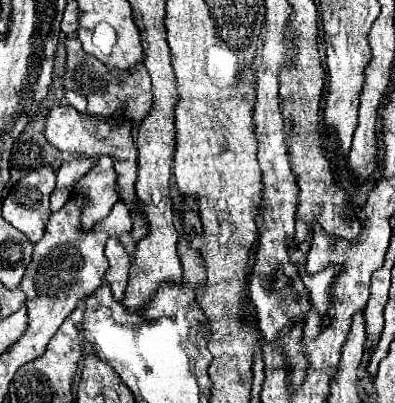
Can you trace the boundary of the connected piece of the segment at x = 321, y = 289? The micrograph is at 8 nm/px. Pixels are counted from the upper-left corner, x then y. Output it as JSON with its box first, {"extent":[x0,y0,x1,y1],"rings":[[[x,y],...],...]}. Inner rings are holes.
{"extent":[298,264,342,330],"rings":[[[300,264],[298,266],[298,274],[304,282],[304,286],[308,286],[310,290],[310,302],[312,302],[312,308],[320,314],[322,318],[322,330],[328,326],[330,322],[330,316],[328,316],[328,310],[332,306],[332,282],[338,274],[338,270],[342,268],[342,264],[332,264],[316,274],[310,274],[306,270],[306,264]]]}

